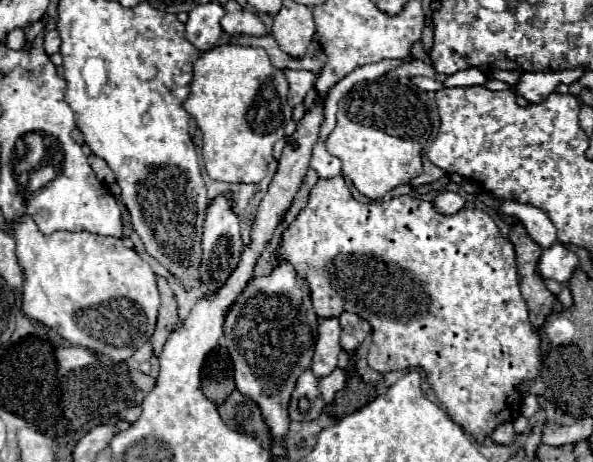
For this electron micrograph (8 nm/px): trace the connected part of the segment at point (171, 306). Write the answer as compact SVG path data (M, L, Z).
M157 276L157 286L161 292L161 308L157 314L157 326L155 326L155 332L151 336L151 344L153 344L155 354L159 356L165 340L177 328L177 302L175 302L173 292L171 292L171 288L163 276Z

